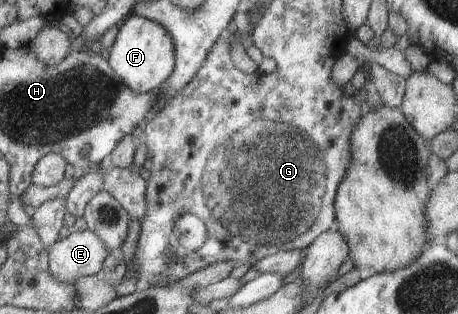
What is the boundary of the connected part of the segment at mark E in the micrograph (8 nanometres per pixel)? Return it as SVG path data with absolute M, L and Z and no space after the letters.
M88 228L71 229L68 236L45 250L50 276L66 284L83 276L99 274L102 262L111 255L106 244Z

